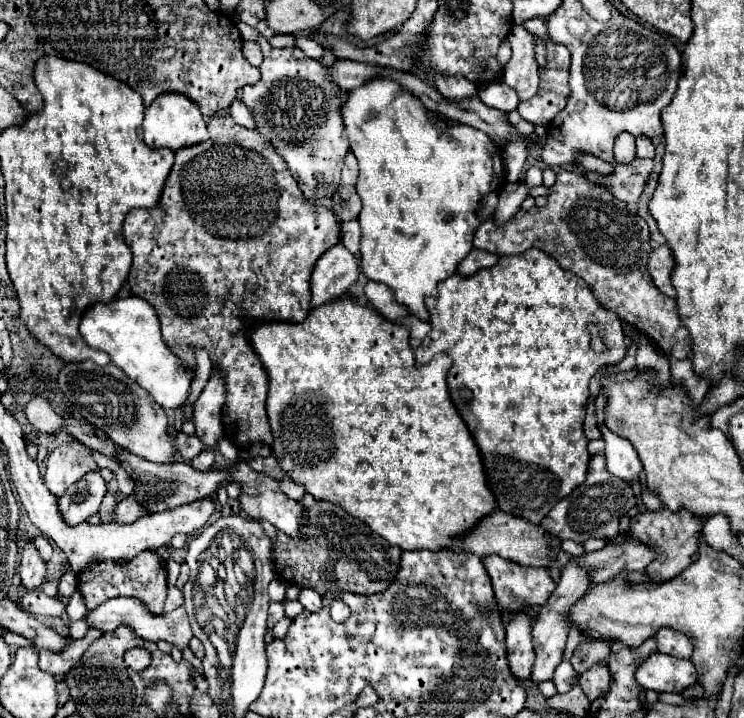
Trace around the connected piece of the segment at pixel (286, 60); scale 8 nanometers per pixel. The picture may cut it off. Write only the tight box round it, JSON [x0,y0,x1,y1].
[236,24,349,200]

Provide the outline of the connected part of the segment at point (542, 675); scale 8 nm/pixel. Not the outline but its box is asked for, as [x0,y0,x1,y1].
[531,560,591,684]

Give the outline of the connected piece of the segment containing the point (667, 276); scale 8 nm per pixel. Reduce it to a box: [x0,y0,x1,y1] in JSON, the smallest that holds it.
[649,244,675,298]

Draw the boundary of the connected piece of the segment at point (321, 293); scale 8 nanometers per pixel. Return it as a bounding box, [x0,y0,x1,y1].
[311,242,359,308]

